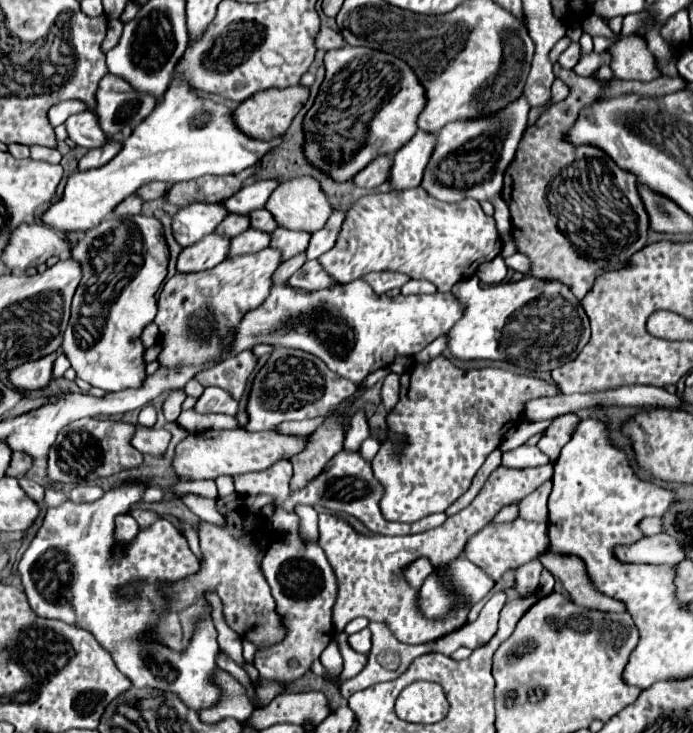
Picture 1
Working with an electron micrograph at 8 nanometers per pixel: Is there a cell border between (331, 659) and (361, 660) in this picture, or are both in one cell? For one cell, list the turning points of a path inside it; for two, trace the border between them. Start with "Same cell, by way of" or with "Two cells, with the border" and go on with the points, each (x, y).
Two cells, with the border (335, 636), (339, 643), (340, 653), (343, 657), (343, 671), (342, 673), (340, 673), (339, 677)

